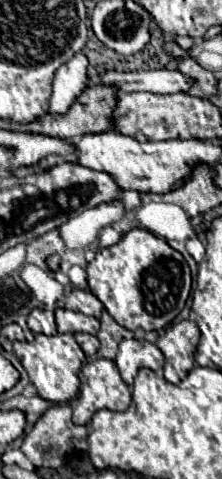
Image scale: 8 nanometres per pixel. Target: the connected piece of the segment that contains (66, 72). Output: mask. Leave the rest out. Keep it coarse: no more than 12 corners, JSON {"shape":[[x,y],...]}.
{"shape":[[78,52],[54,76],[50,114],[66,114],[86,88],[88,60]]}

